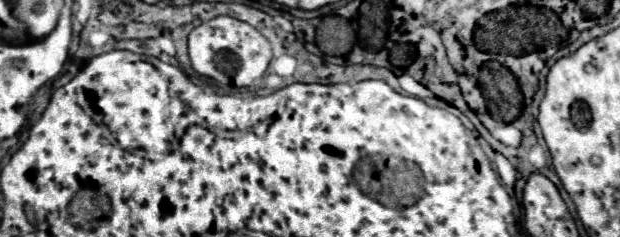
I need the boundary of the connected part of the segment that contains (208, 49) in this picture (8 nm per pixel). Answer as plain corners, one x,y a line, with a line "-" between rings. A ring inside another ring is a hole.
217,16
191,30
189,58
191,58
195,72
209,76
223,86
247,88
265,74
271,62
271,44
251,24
231,18
231,16

